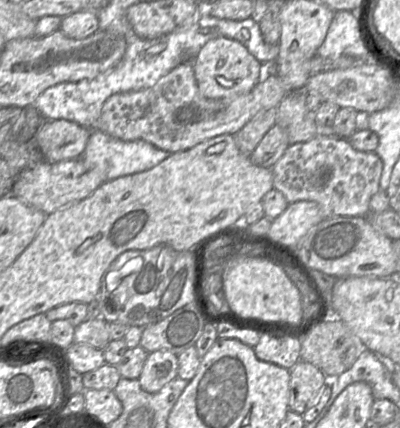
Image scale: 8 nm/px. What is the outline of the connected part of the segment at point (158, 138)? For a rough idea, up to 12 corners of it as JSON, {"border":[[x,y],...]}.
{"border":[[193,62],[152,87],[110,96],[94,130],[175,153],[235,135],[277,108],[269,72],[209,99]]}

